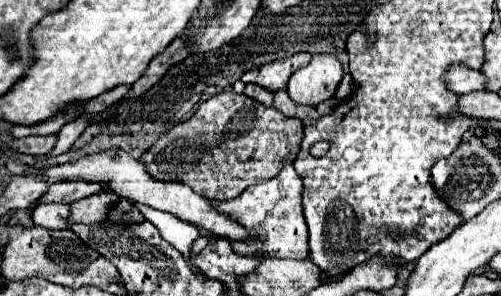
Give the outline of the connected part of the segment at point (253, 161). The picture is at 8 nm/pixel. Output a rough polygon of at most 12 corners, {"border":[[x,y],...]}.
{"border":[[226,90],[138,160],[230,200],[292,164],[304,126]]}

